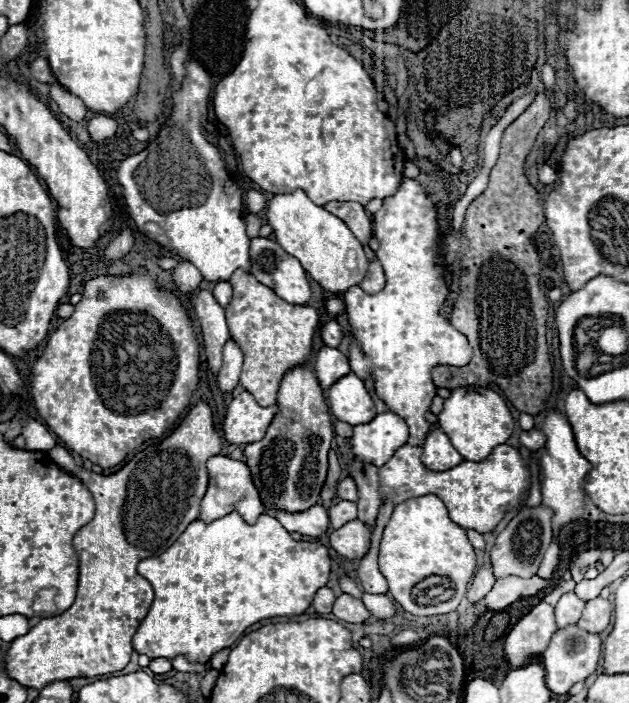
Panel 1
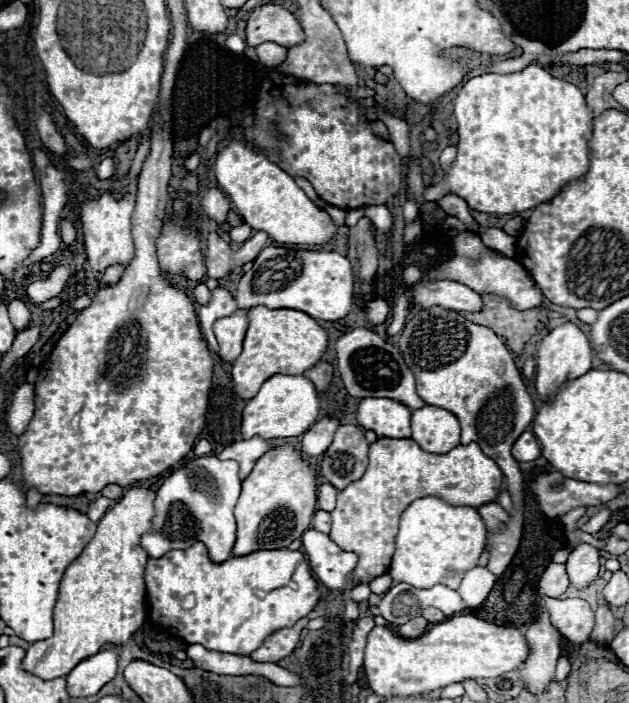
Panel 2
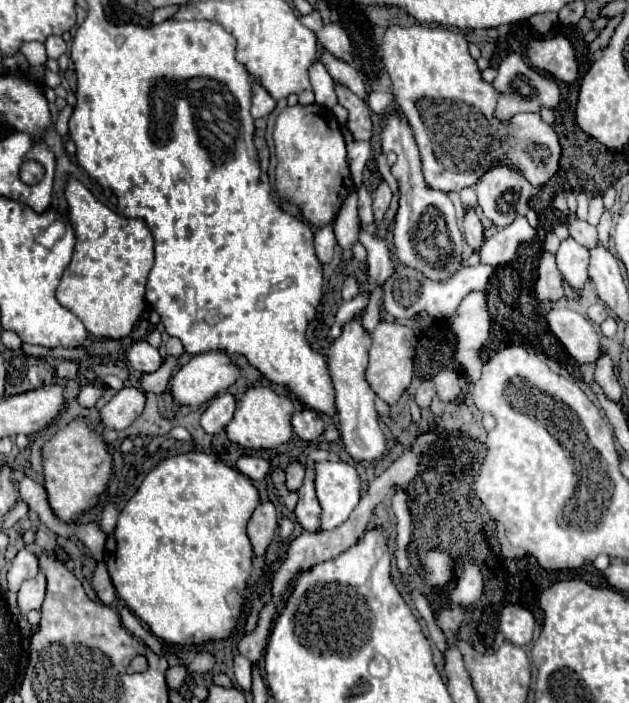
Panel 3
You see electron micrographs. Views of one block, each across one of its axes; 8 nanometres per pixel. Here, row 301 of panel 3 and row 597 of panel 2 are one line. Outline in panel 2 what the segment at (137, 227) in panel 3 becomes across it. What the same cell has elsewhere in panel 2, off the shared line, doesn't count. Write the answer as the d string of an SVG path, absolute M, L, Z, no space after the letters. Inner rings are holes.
M132 486L98 522L94 538L62 576L54 606L54 636L34 642L26 650L22 660L26 672L42 680L64 678L78 662L98 654L102 646L122 646L142 628L146 618L144 568L148 552L140 546L140 538L152 532L154 498L156 490L152 486Z

